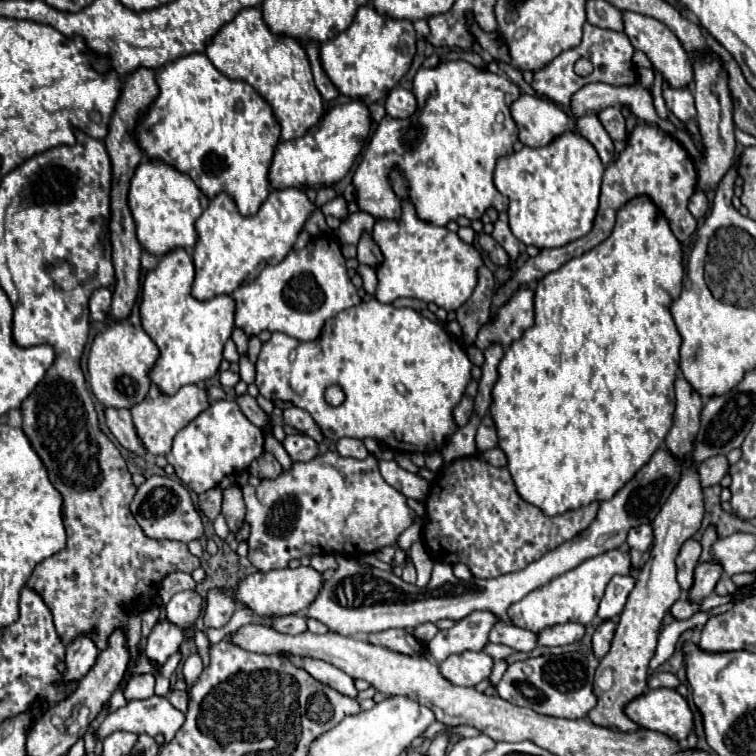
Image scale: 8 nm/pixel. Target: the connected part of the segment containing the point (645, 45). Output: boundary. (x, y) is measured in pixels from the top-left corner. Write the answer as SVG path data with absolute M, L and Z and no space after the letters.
M624 11L622 21L624 21L624 33L632 41L632 47L638 49L638 51L642 51L642 53L646 53L648 59L652 61L654 69L660 71L664 75L664 79L670 81L672 87L686 87L694 79L690 55L684 51L684 47L680 45L678 37L662 21L652 19L648 15L634 13L634 11Z

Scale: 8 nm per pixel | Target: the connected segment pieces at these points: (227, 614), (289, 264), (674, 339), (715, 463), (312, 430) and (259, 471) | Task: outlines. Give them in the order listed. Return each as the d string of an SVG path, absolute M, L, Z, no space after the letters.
M212 589L206 597L206 609L204 609L206 627L214 627L214 629L224 627L230 621L234 609L236 609L236 601L230 591Z
M316 237L304 249L290 251L282 263L264 267L256 281L238 287L232 299L236 303L236 325L242 327L246 335L258 335L268 329L282 331L298 341L318 339L326 319L362 303L346 273L340 243L328 237Z
M648 195L632 197L624 207L616 213L616 225L608 239L604 239L594 249L586 251L580 257L570 259L558 271L548 273L544 279L538 281L534 291L534 311L536 323L522 335L522 339L514 341L506 351L498 367L498 381L492 391L492 407L490 413L494 417L500 449L508 457L508 471L516 483L520 497L536 507L540 507L546 515L560 515L570 509L578 509L590 505L592 501L606 501L612 499L616 491L620 491L636 473L638 469L648 463L652 453L664 443L668 429L672 427L672 413L674 413L674 379L678 377L678 363L680 363L680 333L676 323L670 315L670 305L682 291L684 279L684 265L682 265L682 247L680 241L674 237L668 219L664 213L654 205Z
M716 455L710 457L708 461L702 461L698 465L698 473L700 473L700 483L702 487L710 487L720 483L720 479L728 473L728 459L724 455Z
M286 407L284 409L284 423L310 435L312 439L316 439L318 443L324 441L318 425L312 421L312 417L308 417L308 413L304 413L304 409L296 409L296 407Z
M262 453L248 469L252 475L256 475L258 479L276 479L282 473L280 463L276 461L274 455L270 453Z

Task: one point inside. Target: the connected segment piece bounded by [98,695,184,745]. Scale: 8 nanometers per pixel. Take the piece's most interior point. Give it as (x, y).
(154, 715)

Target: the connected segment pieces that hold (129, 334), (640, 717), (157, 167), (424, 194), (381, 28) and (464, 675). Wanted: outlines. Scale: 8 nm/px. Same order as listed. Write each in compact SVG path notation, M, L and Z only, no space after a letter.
M128 321L110 323L104 331L100 331L94 337L88 355L88 383L94 397L104 407L116 407L116 409L120 407L130 409L132 405L144 401L150 389L148 371L152 369L156 359L158 359L158 347L142 329L136 329Z
M650 689L634 697L624 707L624 713L642 729L664 733L680 745L686 745L686 737L694 727L686 699L674 689Z
M142 161L130 181L128 207L136 223L140 245L154 257L162 257L172 249L192 251L196 245L196 219L208 207L206 195L194 181L162 161Z
M466 61L440 63L434 69L420 69L412 81L412 93L416 101L424 99L424 105L408 119L384 117L374 131L364 157L354 173L354 187L358 193L358 207L376 219L398 219L402 213L402 201L390 185L390 173L398 169L408 183L408 201L414 205L416 215L432 225L448 225L460 215L468 219L480 219L486 209L508 209L508 199L494 187L494 167L500 157L512 153L512 145L518 139L516 123L510 117L510 105L520 97L520 89L506 77L478 69Z
M372 5L358 9L354 23L336 39L320 45L320 61L328 79L336 89L352 99L378 99L382 93L392 91L404 77L416 53L417 37L413 23L380 15Z
M464 651L460 655L448 657L444 663L440 663L440 673L450 679L454 685L464 685L464 687L474 687L482 679L490 677L492 671L492 657L486 655L484 651Z

